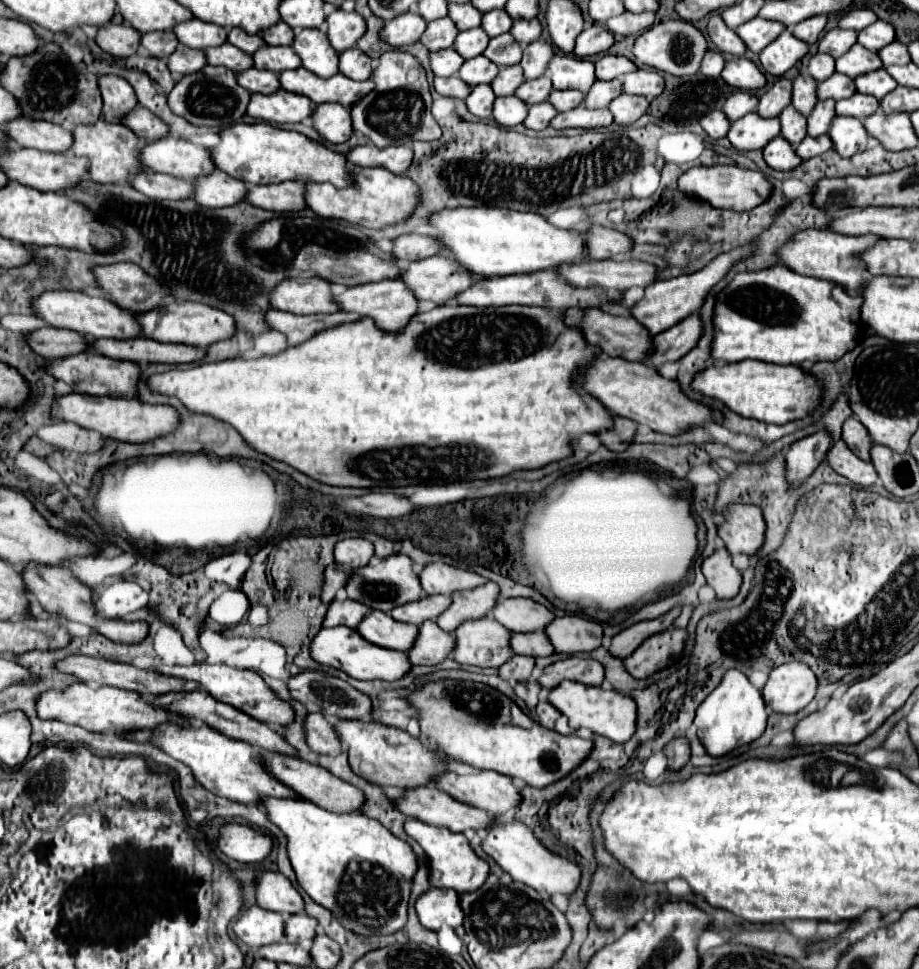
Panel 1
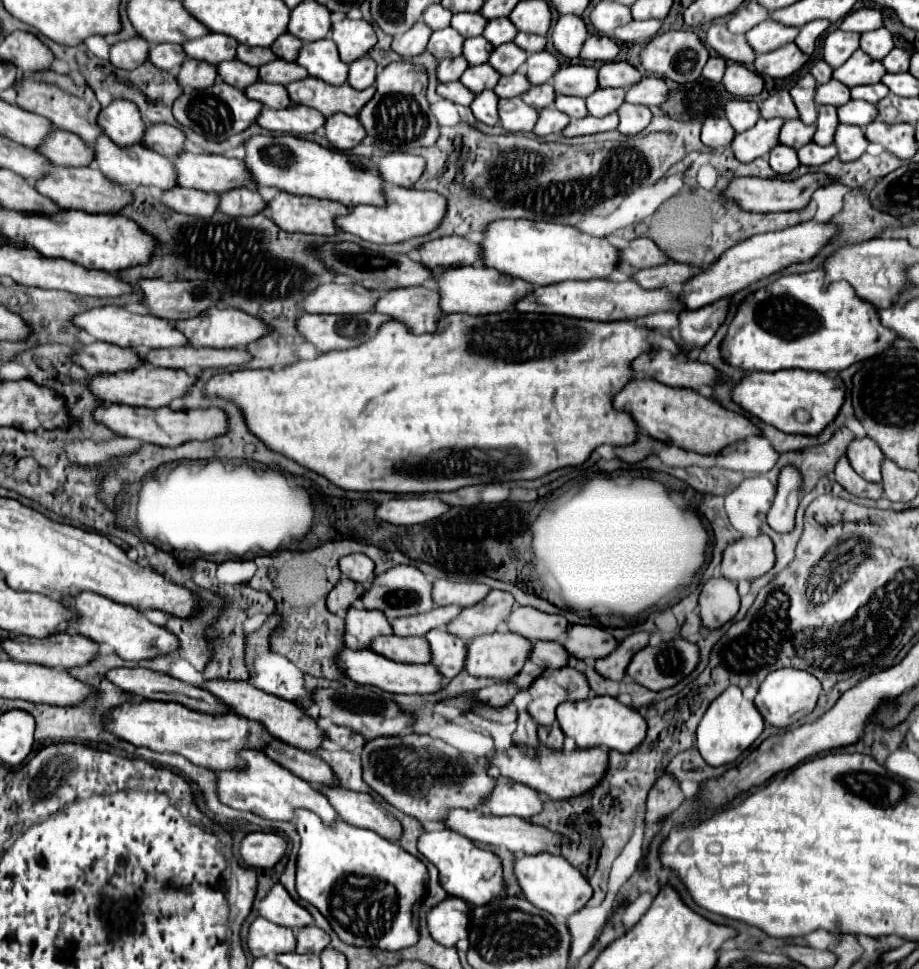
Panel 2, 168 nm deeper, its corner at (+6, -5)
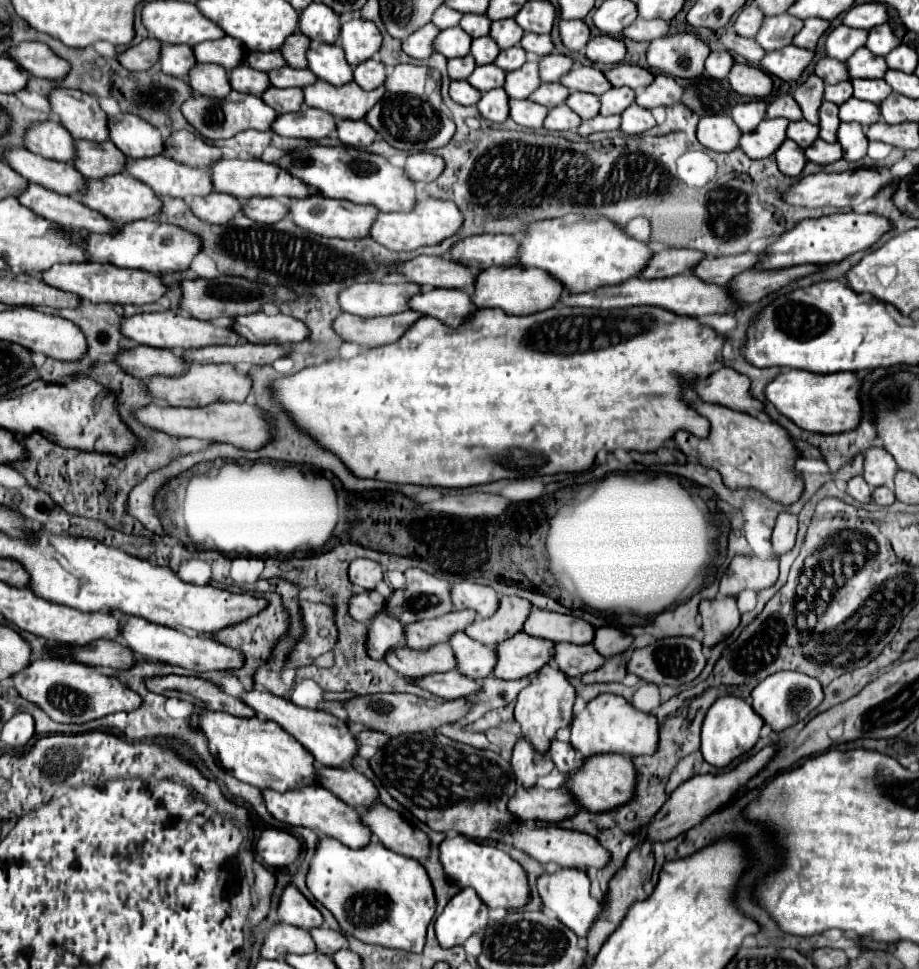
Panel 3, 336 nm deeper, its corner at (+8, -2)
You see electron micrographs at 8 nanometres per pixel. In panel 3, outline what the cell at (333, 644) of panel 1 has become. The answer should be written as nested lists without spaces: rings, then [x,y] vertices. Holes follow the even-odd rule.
[[[458,670],[446,672],[446,674],[434,674],[424,680],[416,680],[414,684],[420,688],[426,688],[428,692],[432,692],[434,696],[440,696],[444,700],[460,700],[460,698],[468,698],[468,696],[480,692],[480,684],[476,680],[464,676]]]

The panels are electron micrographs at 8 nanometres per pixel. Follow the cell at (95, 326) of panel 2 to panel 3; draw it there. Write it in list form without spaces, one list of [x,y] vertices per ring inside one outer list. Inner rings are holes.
[[[166,310],[166,312],[152,312],[152,314],[136,314],[130,316],[122,322],[122,334],[130,340],[134,340],[136,344],[144,344],[144,346],[154,346],[154,348],[170,348],[170,350],[196,350],[196,348],[204,348],[204,346],[214,346],[214,344],[228,344],[234,346],[238,344],[242,338],[238,332],[234,332],[232,328],[220,328],[214,326],[212,322],[204,322],[198,318],[190,318],[190,316],[182,316],[178,312]]]

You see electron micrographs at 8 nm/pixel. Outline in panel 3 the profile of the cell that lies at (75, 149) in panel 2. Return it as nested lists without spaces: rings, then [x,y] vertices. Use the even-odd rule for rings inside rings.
[[[78,140],[74,146],[78,152],[74,168],[88,180],[102,180],[126,170],[128,158],[110,140],[102,144]]]

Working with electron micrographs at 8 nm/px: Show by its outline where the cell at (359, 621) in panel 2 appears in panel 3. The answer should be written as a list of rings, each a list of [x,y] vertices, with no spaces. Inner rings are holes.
[[[378,614],[372,620],[370,626],[370,636],[366,642],[368,656],[374,660],[384,660],[384,656],[398,648],[406,646],[406,636],[404,636],[404,624],[400,620],[394,620],[388,614]]]

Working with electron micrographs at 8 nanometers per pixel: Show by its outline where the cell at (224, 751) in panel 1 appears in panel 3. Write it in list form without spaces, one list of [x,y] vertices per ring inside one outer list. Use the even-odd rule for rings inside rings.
[[[310,786],[310,788],[302,788],[302,790],[288,790],[284,794],[274,792],[274,790],[262,790],[262,794],[264,794],[266,808],[270,810],[270,814],[276,820],[284,822],[284,824],[310,828],[320,836],[330,836],[330,838],[340,840],[348,848],[364,848],[372,840],[372,832],[362,822],[360,812],[356,808],[348,806],[346,802],[342,802],[338,796],[334,796],[330,790],[326,790],[322,786]]]

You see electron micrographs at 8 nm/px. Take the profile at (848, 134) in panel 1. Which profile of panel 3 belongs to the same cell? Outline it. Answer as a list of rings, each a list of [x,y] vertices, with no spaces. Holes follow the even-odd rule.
[[[842,122],[840,130],[838,130],[838,142],[844,148],[844,158],[850,162],[856,162],[860,158],[866,156],[866,148],[868,148],[868,140],[864,134],[864,128],[856,122]]]

